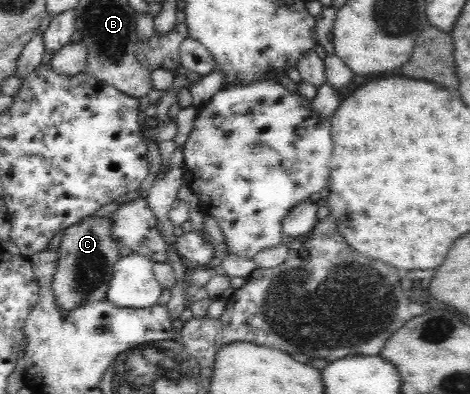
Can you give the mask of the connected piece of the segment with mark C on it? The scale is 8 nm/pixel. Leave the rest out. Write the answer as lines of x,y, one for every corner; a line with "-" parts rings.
90,214
80,218
73,226
65,228
60,238
60,248
56,272
52,276
52,293
56,307
67,315
84,303
108,300
109,280
113,275
113,267
121,258
121,245
112,239
112,224
109,216

